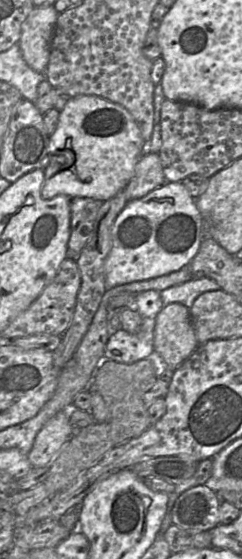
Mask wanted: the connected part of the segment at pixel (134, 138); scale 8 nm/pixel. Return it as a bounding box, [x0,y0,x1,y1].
[41,95,144,200]

